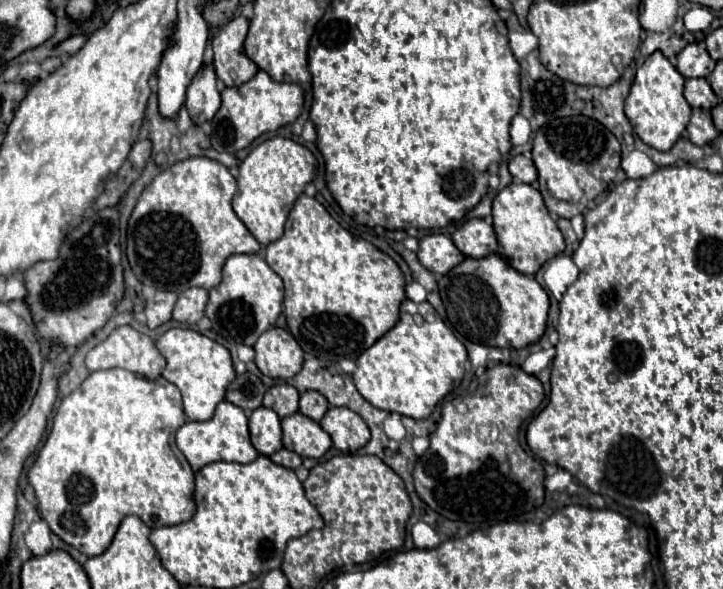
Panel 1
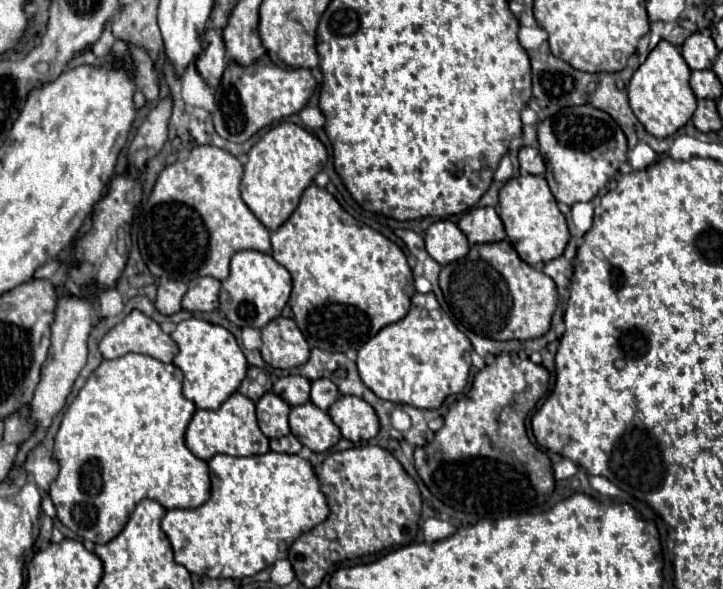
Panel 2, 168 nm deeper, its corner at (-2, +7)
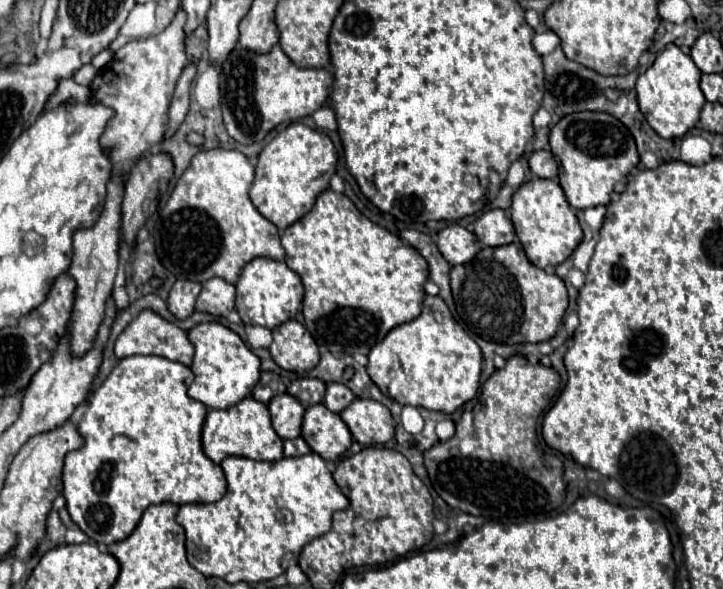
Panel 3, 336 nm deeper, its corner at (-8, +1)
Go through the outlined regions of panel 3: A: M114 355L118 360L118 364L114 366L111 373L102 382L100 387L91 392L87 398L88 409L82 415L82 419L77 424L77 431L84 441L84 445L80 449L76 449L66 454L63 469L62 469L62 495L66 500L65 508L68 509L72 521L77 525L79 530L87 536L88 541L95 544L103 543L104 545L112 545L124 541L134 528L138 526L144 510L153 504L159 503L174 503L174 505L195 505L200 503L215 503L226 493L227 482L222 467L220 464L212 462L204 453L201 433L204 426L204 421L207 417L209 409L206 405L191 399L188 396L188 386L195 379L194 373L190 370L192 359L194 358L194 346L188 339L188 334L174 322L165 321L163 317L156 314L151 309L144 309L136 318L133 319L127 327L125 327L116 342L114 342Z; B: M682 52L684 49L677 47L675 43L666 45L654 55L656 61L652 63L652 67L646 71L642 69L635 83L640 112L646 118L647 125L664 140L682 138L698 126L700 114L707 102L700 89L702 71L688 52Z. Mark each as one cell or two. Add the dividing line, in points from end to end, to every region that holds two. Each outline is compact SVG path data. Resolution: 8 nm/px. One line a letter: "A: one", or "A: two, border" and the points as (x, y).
A: two, border (119, 360), (132, 354), (155, 354), (189, 366)
B: one

